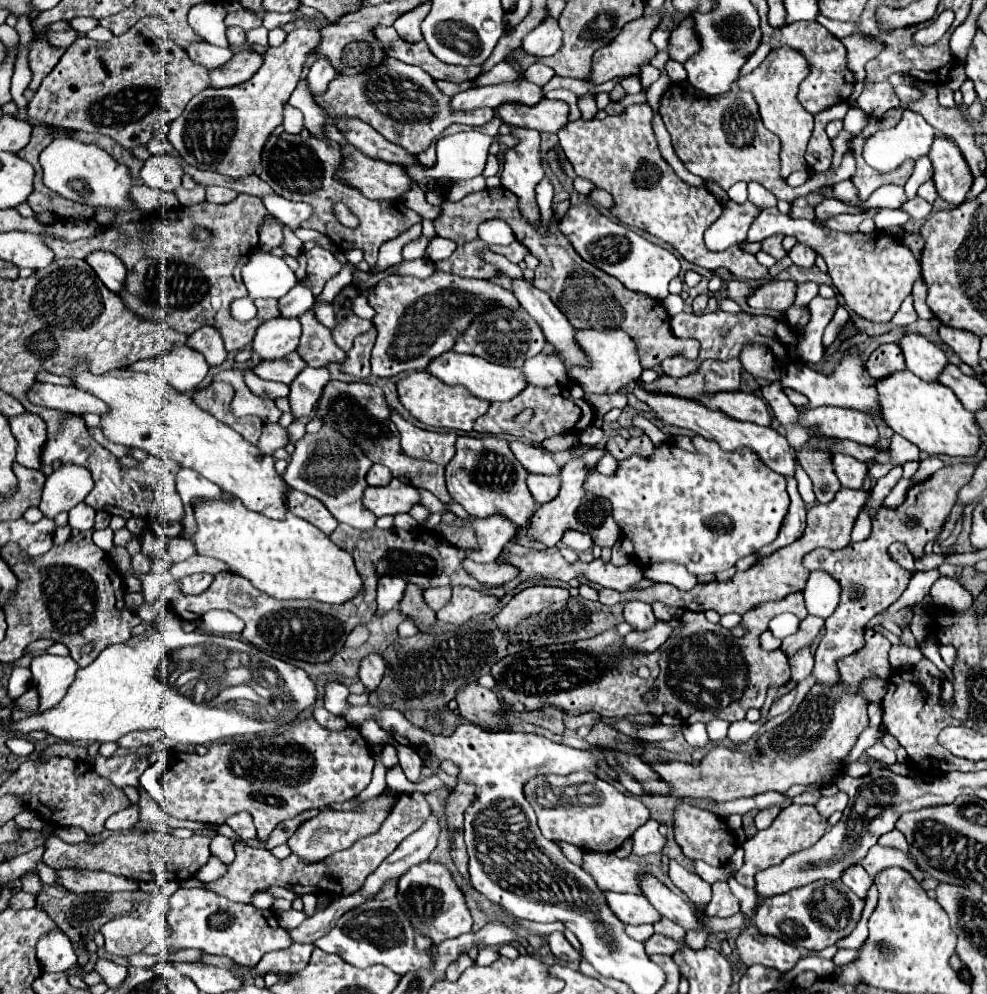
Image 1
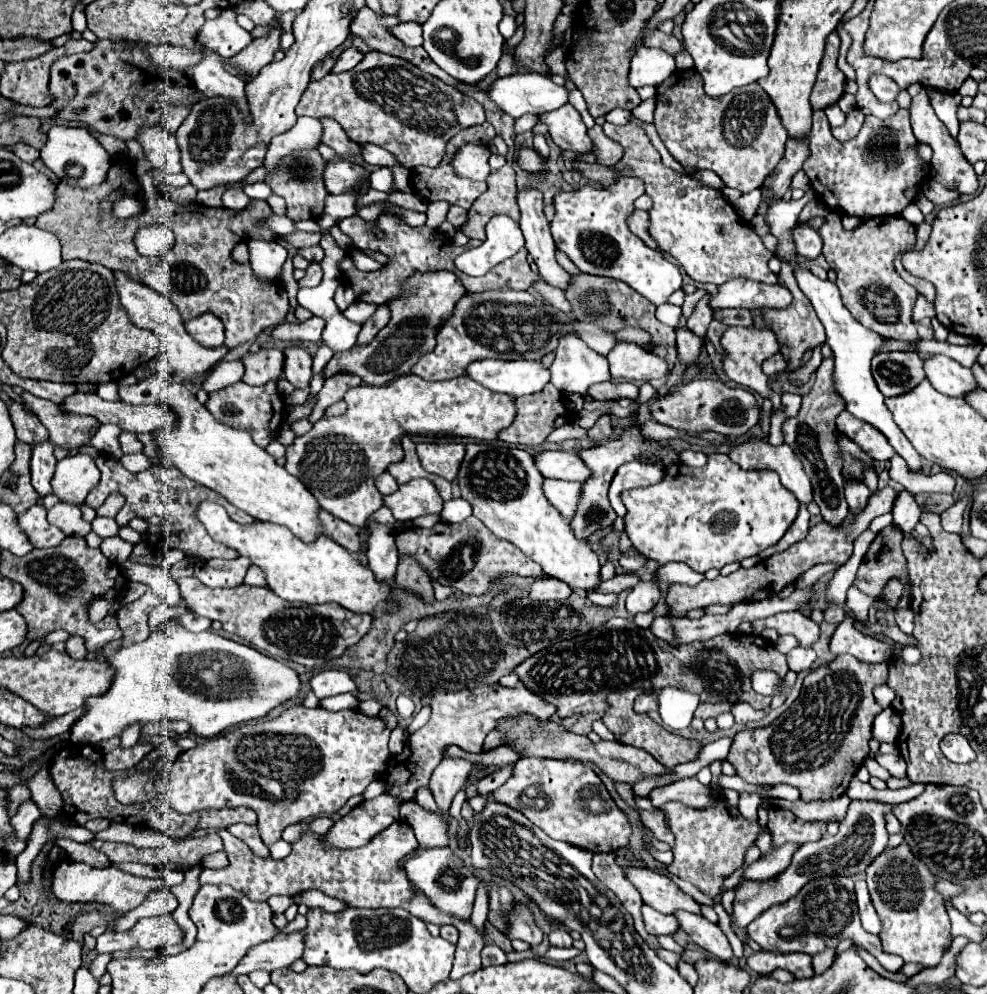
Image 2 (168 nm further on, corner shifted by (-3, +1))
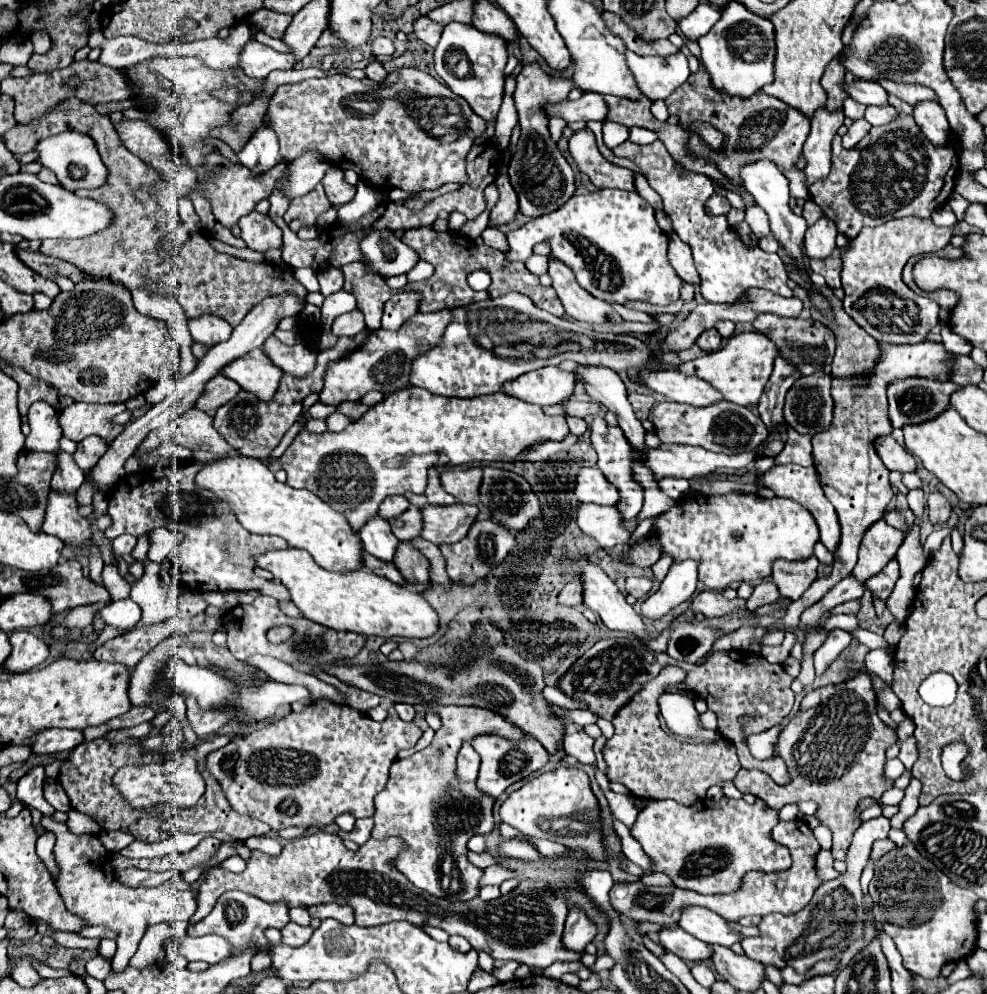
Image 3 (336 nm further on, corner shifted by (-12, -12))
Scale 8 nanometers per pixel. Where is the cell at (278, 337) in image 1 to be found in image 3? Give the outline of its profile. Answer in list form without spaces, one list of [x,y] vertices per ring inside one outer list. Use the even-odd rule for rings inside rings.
[[[358,309],[336,317],[336,321],[334,321],[334,325],[332,325],[332,333],[334,333],[334,335],[344,333],[346,337],[354,337],[354,335],[360,333],[362,329],[364,329],[364,315],[362,315]]]

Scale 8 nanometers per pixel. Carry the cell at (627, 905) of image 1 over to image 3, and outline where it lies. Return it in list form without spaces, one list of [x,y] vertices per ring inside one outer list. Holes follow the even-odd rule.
[[[680,927],[662,929],[660,931],[660,945],[666,947],[668,951],[676,953],[684,961],[700,963],[700,961],[710,961],[710,957],[712,957],[712,945],[708,945],[704,941],[698,941],[696,937],[688,935]]]

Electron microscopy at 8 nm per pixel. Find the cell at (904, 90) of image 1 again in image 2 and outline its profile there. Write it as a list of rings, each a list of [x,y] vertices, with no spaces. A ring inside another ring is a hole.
[[[873,76],[869,80],[869,86],[873,90],[873,94],[881,100],[881,102],[893,102],[897,98],[897,94],[901,92],[901,88],[887,76]]]

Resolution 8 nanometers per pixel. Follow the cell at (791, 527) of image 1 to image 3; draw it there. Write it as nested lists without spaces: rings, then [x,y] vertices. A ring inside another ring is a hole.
[[[810,557],[802,563],[774,563],[772,581],[778,585],[780,595],[796,601],[816,581],[816,569],[816,557]]]

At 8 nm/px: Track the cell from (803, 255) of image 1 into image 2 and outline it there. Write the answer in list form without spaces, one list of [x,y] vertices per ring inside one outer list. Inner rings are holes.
[[[799,224],[793,232],[793,240],[795,240],[795,248],[799,256],[805,256],[807,260],[815,260],[821,254],[821,238],[817,234],[817,230],[809,228],[807,224]]]

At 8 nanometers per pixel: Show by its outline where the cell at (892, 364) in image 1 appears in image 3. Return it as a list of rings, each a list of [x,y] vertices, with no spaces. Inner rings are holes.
[[[900,379],[888,385],[890,419],[892,425],[902,429],[902,425],[918,425],[932,417],[938,417],[942,409],[950,407],[950,395],[956,393],[960,385],[934,379]]]

